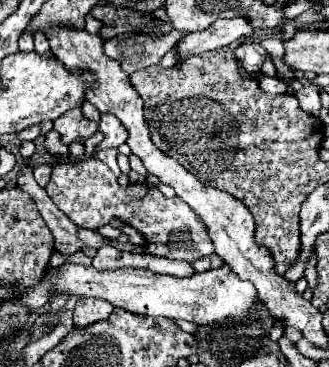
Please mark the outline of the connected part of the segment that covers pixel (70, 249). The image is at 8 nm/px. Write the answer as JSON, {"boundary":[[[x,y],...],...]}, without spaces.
{"boundary":[[[29,165],[21,167],[21,171],[17,175],[17,187],[23,189],[25,193],[29,193],[29,197],[35,201],[41,217],[45,219],[47,227],[53,233],[53,247],[61,255],[71,255],[71,253],[87,249],[87,247],[99,249],[99,247],[107,245],[109,239],[101,237],[97,231],[79,229],[71,219],[67,219],[53,205],[53,201],[47,197],[47,191],[43,187],[39,187],[37,181],[33,179],[33,169]]]}

